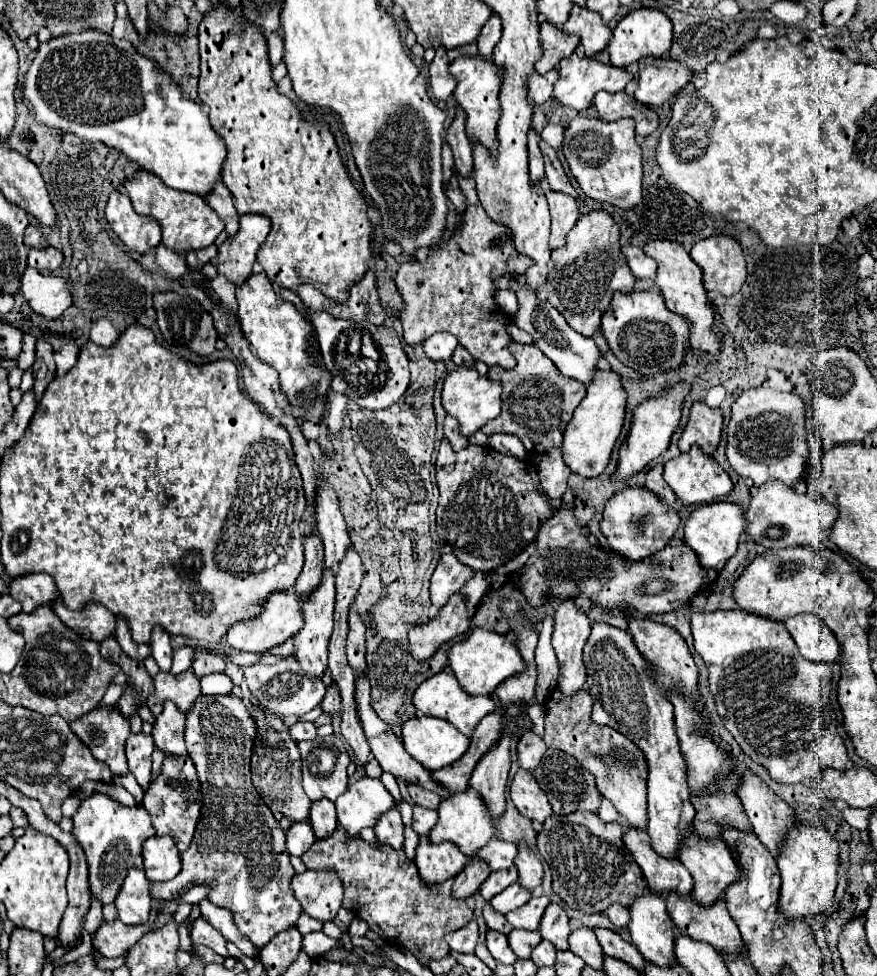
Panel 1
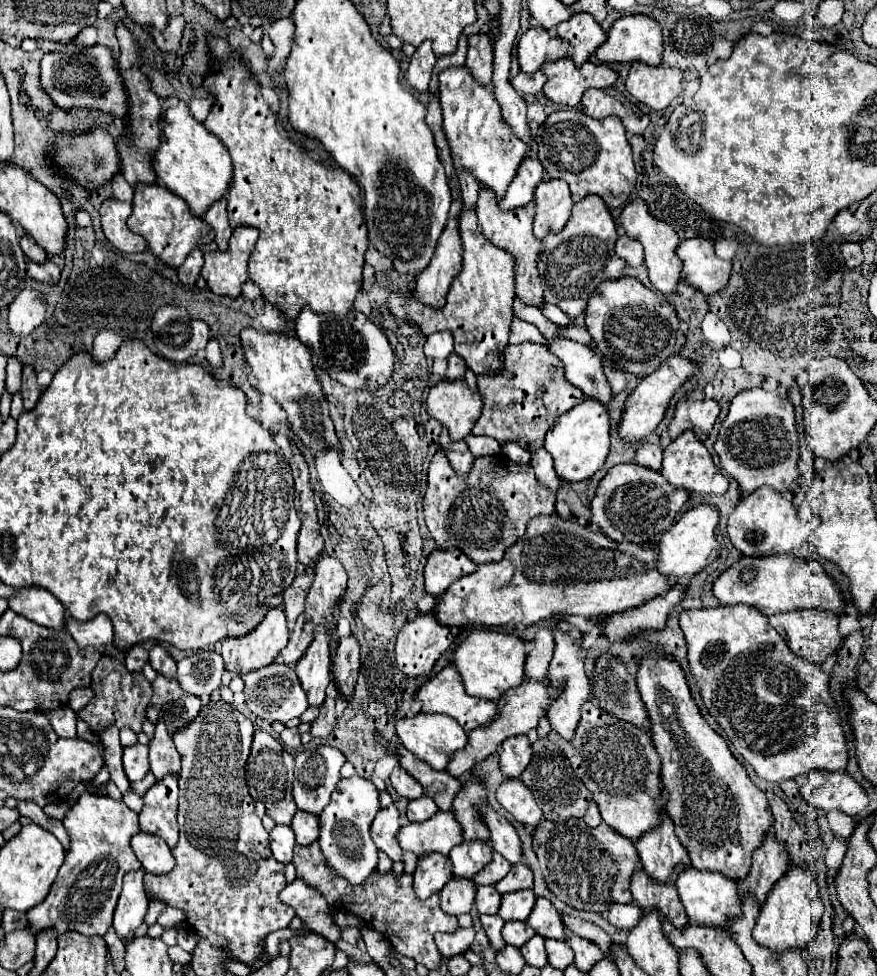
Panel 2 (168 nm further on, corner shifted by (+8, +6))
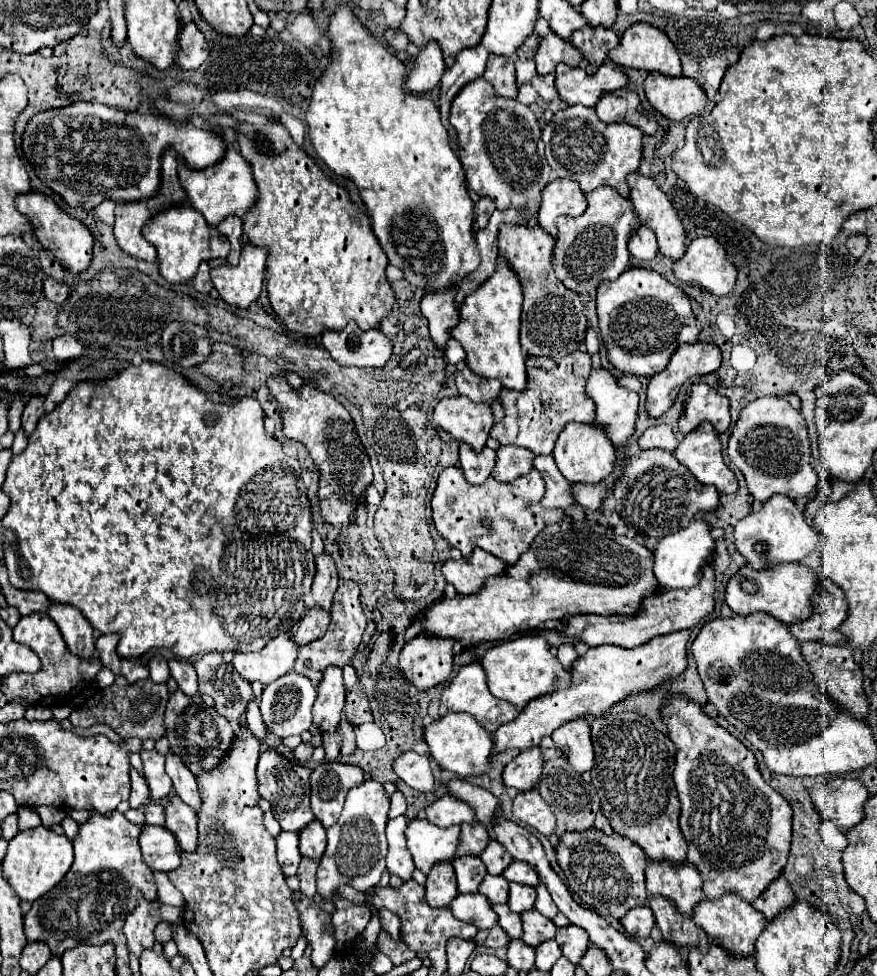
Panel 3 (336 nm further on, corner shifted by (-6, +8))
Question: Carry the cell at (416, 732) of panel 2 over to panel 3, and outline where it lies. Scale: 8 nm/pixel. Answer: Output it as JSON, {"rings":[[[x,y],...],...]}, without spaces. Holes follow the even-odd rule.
{"rings":[[[447,714],[445,718],[433,722],[425,728],[425,742],[429,744],[431,758],[435,758],[441,768],[451,770],[459,778],[483,776],[491,768],[489,760],[493,756],[493,738],[483,726],[477,724],[471,714]]]}

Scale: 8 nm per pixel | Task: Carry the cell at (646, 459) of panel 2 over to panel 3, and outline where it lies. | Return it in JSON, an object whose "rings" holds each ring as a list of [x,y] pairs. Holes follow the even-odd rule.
{"rings":[[[657,424],[657,426],[647,428],[647,430],[639,436],[637,442],[639,442],[639,448],[641,448],[641,450],[663,448],[663,450],[667,450],[667,452],[675,452],[675,448],[677,448],[677,444],[679,444],[669,424]]]}

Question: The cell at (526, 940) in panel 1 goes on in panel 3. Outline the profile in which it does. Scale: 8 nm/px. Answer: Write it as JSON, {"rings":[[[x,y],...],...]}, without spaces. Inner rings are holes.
{"rings":[[[537,910],[523,912],[521,920],[523,920],[523,940],[529,946],[537,946],[537,944],[541,944],[541,942],[545,942],[545,940],[555,936],[557,926],[551,924],[551,920],[547,920]]]}

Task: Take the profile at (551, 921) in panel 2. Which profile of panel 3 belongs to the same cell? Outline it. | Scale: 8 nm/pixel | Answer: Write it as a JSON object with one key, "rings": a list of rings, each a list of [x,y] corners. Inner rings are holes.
{"rings":[[[537,884],[535,886],[535,890],[537,890],[537,900],[535,900],[535,908],[543,914],[543,916],[547,916],[549,920],[553,920],[553,924],[555,926],[567,926],[569,924],[569,920],[559,912],[559,908],[555,908],[555,902],[551,900],[551,894],[547,892],[547,888],[545,888],[545,884]]]}

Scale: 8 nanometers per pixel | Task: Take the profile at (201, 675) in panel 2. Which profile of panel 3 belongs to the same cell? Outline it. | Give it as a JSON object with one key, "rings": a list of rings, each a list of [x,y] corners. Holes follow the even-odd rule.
{"rings":[[[205,654],[195,664],[199,676],[199,692],[209,694],[215,700],[215,710],[229,722],[243,724],[241,718],[247,704],[255,698],[251,684],[243,680],[231,664],[223,660],[223,654]]]}

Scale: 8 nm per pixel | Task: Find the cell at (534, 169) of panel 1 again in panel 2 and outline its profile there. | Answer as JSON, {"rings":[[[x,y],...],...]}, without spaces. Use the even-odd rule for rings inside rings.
{"rings":[[[527,156],[525,162],[521,162],[521,170],[517,170],[517,178],[513,178],[505,198],[501,200],[501,208],[513,210],[517,206],[529,204],[541,180],[543,180],[543,166],[537,162],[537,158]]]}

